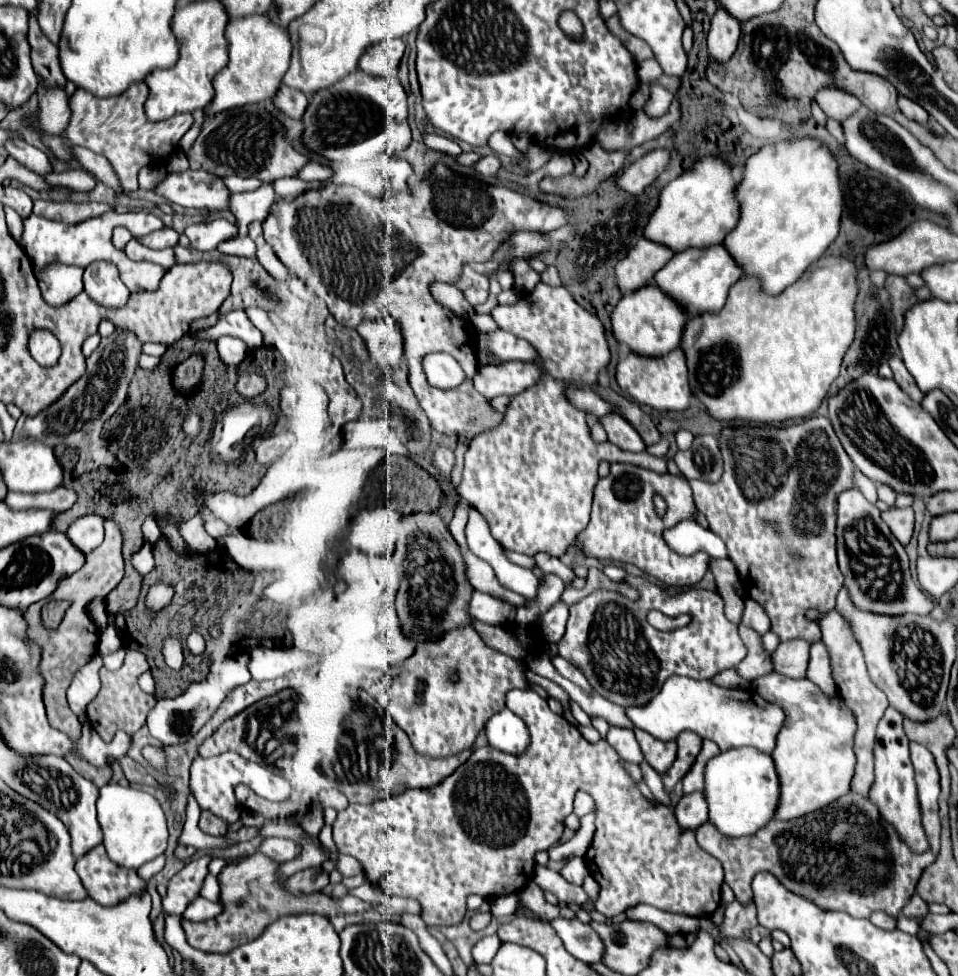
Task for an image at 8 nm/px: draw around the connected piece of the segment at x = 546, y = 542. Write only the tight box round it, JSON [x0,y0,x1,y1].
[456,373,666,559]

